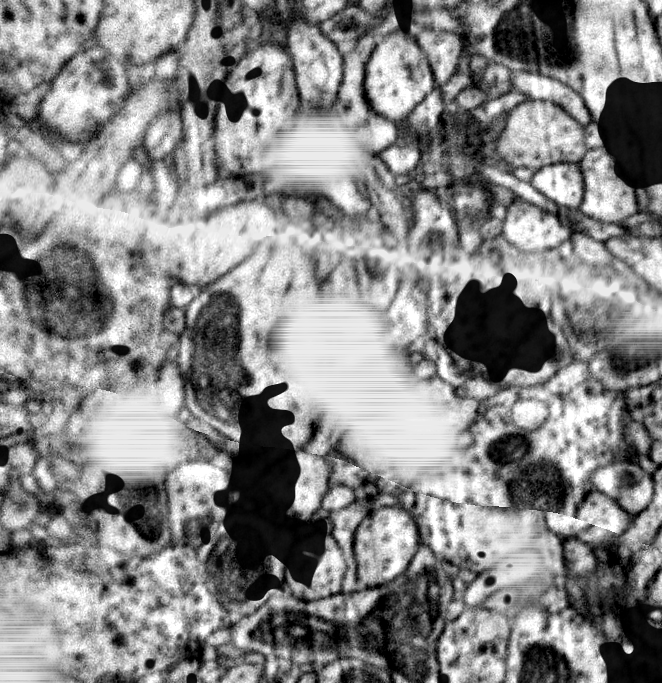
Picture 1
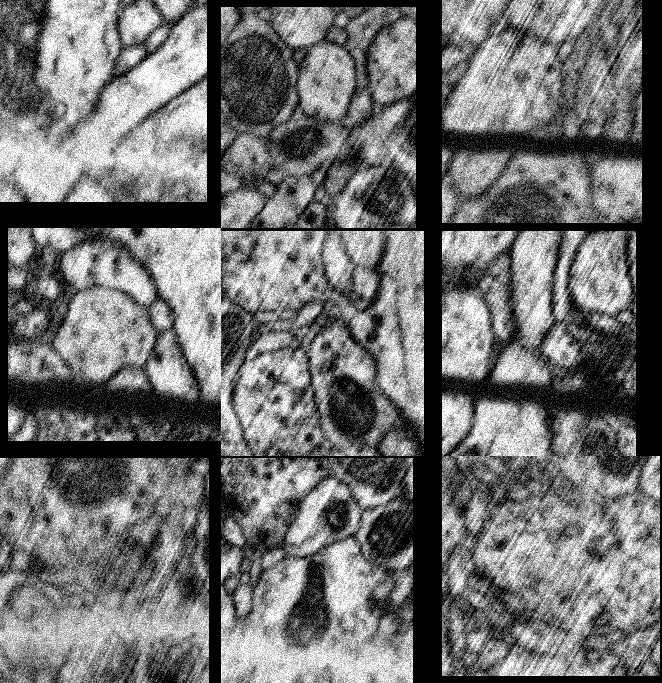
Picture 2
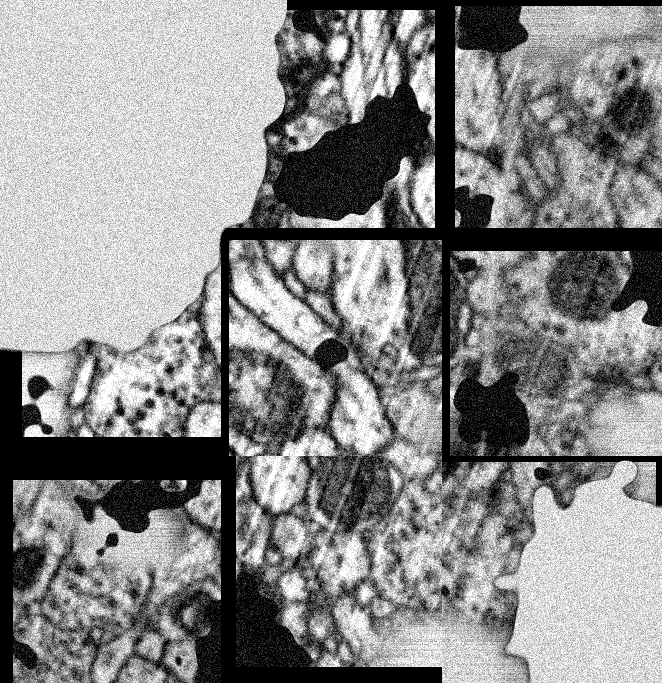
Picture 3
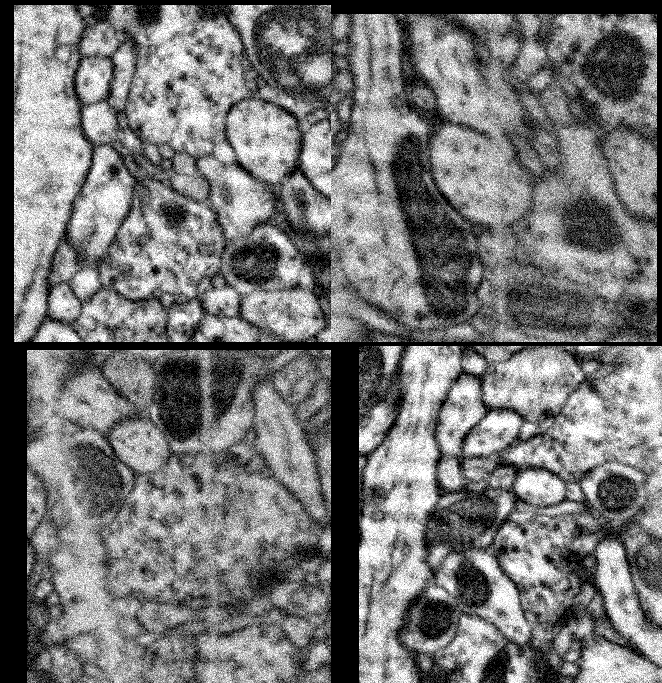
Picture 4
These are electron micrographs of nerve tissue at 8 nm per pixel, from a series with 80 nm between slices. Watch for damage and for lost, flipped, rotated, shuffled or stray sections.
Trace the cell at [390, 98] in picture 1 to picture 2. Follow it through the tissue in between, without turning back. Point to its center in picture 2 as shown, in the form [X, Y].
[598, 281]

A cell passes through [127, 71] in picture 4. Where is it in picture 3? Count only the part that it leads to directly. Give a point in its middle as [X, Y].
[78, 390]

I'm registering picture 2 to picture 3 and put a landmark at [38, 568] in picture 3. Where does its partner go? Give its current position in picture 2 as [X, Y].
[336, 402]

